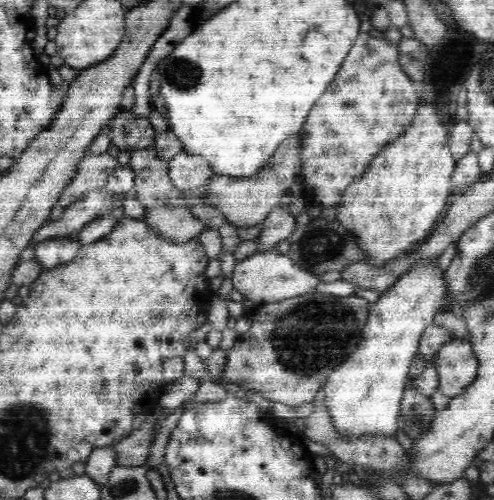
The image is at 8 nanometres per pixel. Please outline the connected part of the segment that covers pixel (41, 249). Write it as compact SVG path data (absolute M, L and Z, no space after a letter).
M71 234L66 237L54 237L42 241L31 252L31 258L39 262L44 271L74 260L80 250L80 239L75 234Z

